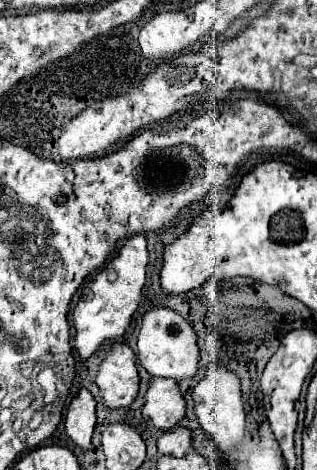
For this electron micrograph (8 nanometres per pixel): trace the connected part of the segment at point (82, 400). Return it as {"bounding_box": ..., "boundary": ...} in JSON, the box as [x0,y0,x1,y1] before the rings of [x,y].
{"bounding_box":[65,388,95,448],"boundary":[[[81,388],[71,400],[65,414],[65,432],[81,448],[91,448],[91,436],[95,428],[95,400],[87,388]]]}

